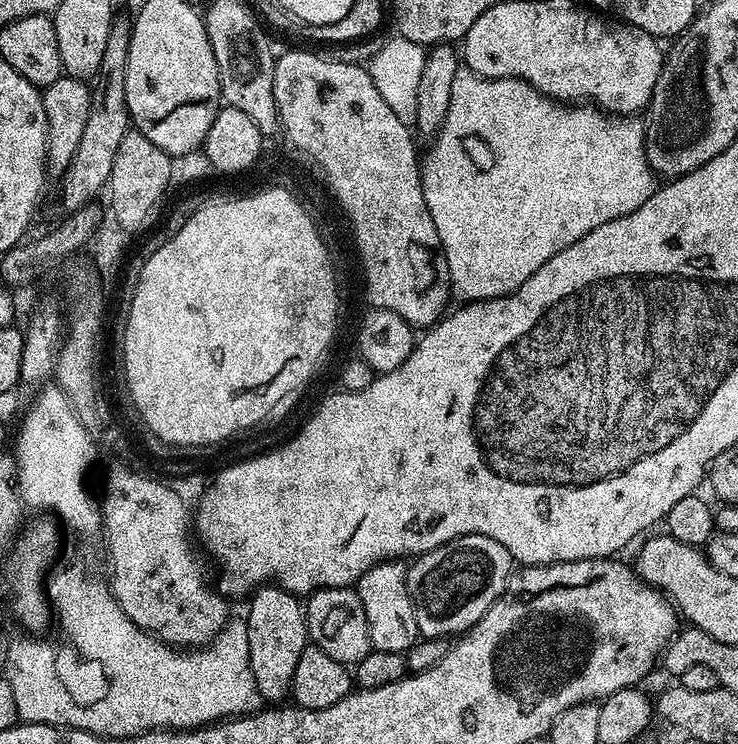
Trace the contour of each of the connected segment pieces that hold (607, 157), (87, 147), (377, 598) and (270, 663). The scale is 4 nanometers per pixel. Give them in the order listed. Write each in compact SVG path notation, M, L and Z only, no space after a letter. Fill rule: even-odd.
M461 66L454 74L454 90L450 98L450 108L446 114L440 131L435 133L434 141L436 145L428 152L428 157L423 157L422 171L420 181L422 182L422 190L426 198L426 206L430 210L430 218L434 222L434 230L438 230L438 238L440 245L444 251L446 258L446 266L448 267L448 282L450 292L453 297L456 296L460 302L471 302L473 300L493 300L499 296L509 296L514 290L518 290L518 286L522 286L522 282L526 282L526 278L530 278L530 274L534 274L534 270L538 270L538 266L545 264L555 252L566 250L566 246L574 246L574 242L578 242L578 238L582 238L586 234L590 234L590 230L594 230L598 226L602 226L602 222L614 222L614 218L622 218L622 214L630 214L634 210L638 210L638 206L642 206L642 202L646 202L646 198L650 198L658 187L658 177L648 164L648 159L644 153L644 125L635 115L632 114L616 114L609 118L601 109L595 106L565 106L563 103L550 99L548 96L541 94L534 86L530 86L525 80L515 80L514 78L498 78L491 80L485 76L479 76L470 71L466 66Z
M113 19L110 38L106 38L106 50L102 54L102 66L98 73L100 85L95 85L90 114L86 118L86 131L78 141L74 158L70 158L70 166L62 174L61 180L64 181L60 184L60 204L65 208L65 213L72 213L78 210L78 206L91 203L99 192L105 191L114 170L114 154L118 154L118 146L130 130L126 106L126 62L130 54L131 33L131 19Z
M389 558L374 565L358 582L362 606L366 610L366 622L370 626L373 648L407 653L416 643L416 607L408 589L408 568L399 559Z
M261 586L255 589L252 598L252 605L248 608L248 616L246 615L250 670L254 670L254 682L260 691L261 701L284 702L289 699L292 691L294 666L298 666L302 650L310 644L306 608L285 588L275 586Z

